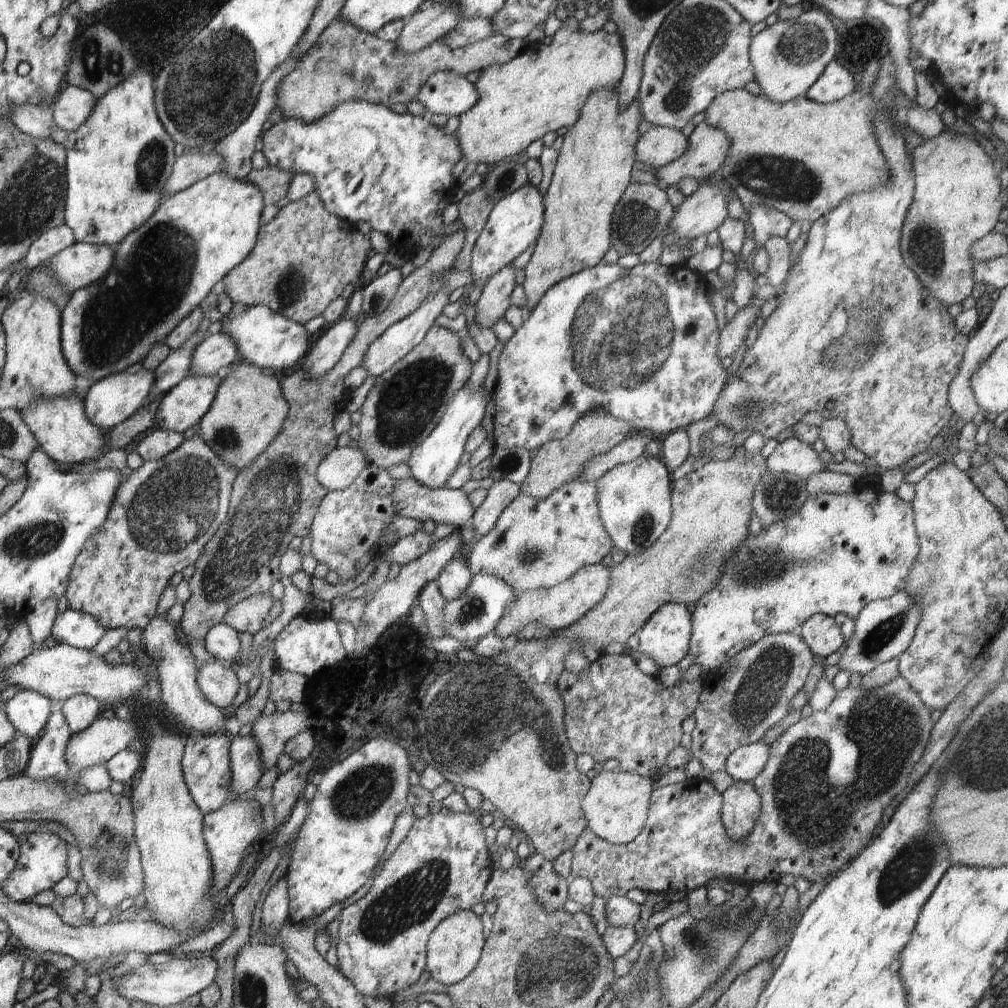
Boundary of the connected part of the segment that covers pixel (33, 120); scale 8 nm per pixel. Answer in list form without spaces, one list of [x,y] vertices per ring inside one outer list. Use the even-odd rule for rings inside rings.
[[[34,104],[12,106],[10,120],[24,134],[36,138],[50,138],[52,136],[52,130],[57,126],[50,107],[40,108],[39,106],[34,106]]]

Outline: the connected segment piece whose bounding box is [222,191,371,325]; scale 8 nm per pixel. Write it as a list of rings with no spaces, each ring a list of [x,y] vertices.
[[[312,191],[300,200],[289,202],[268,224],[260,226],[256,244],[248,258],[223,278],[224,293],[233,304],[238,303],[247,307],[267,306],[272,312],[286,316],[288,320],[305,325],[322,315],[328,305],[340,297],[348,284],[356,284],[362,278],[370,249],[369,235],[362,234],[350,221],[342,220],[328,212],[319,194]]]

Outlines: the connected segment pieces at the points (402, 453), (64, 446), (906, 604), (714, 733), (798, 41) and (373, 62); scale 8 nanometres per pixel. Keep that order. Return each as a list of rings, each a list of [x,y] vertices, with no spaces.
[[[432,325],[416,348],[376,377],[359,409],[360,436],[355,443],[366,454],[369,464],[384,469],[406,464],[414,448],[430,436],[446,414],[452,398],[468,382],[472,366],[462,344],[462,335]]]
[[[76,376],[75,392],[79,394],[64,394],[58,398],[38,398],[34,400],[28,408],[18,410],[24,424],[30,428],[38,447],[44,454],[48,454],[50,459],[61,464],[78,464],[78,462],[96,461],[98,454],[104,448],[104,435],[100,433],[100,428],[94,426],[84,412],[83,399],[79,397],[81,393],[86,394],[95,382],[90,382],[82,376]]]
[[[906,590],[887,599],[869,602],[855,620],[854,634],[848,646],[845,645],[842,648],[840,660],[837,663],[839,670],[864,675],[874,670],[878,664],[899,657],[910,646],[916,628],[920,624],[920,618],[922,618],[920,604],[916,604]]]
[[[797,632],[771,633],[762,637],[756,644],[745,647],[736,656],[724,662],[718,670],[705,676],[704,688],[699,694],[699,701],[694,710],[695,728],[691,732],[692,745],[690,752],[698,758],[707,773],[722,772],[726,758],[737,748],[757,743],[775,724],[783,721],[788,715],[790,700],[796,692],[802,690],[810,668],[817,663],[810,647],[800,638]]]
[[[811,9],[802,12],[797,18],[778,19],[752,37],[750,62],[754,68],[754,82],[762,88],[762,95],[778,104],[804,96],[834,59],[838,44],[834,26],[833,18],[824,10]]]
[[[335,18],[314,43],[314,46],[296,62],[296,68],[276,86],[276,104],[283,118],[314,122],[332,112],[346,100],[368,100],[372,104],[408,104],[416,101],[420,86],[440,70],[466,75],[488,66],[506,64],[529,45],[526,39],[510,39],[497,34],[452,50],[446,42],[434,41],[416,54],[404,54],[396,41],[388,42],[372,33],[356,28],[344,18]]]

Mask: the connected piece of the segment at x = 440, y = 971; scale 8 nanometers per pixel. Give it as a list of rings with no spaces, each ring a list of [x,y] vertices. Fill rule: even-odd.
[[[471,909],[447,916],[434,928],[427,942],[426,966],[434,980],[453,985],[464,980],[478,966],[485,945],[482,920]]]

